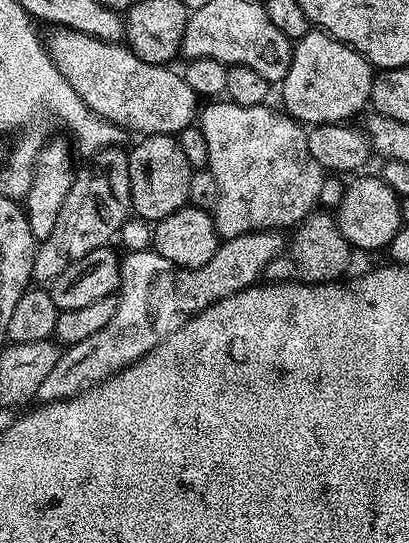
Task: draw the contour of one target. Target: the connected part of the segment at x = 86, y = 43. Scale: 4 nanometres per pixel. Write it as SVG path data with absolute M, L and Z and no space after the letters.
M69 30L61 35L62 41L52 48L54 64L96 115L127 133L138 132L142 136L169 136L195 123L200 97L182 74L173 72L173 67L144 62L118 42L97 40Z

